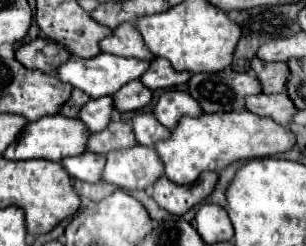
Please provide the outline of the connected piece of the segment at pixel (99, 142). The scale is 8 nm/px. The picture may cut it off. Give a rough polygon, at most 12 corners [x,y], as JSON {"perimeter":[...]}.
{"perimeter":[[113,120],[87,150],[107,154],[137,144],[131,124]]}

